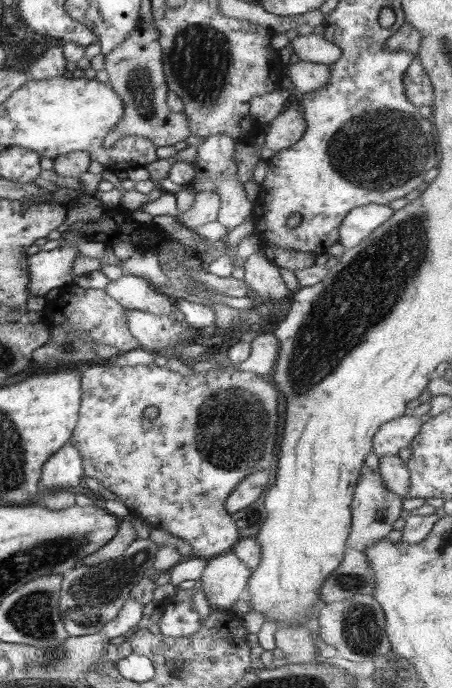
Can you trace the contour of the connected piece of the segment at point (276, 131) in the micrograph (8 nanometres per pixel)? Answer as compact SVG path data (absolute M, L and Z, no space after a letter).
M288 101L282 111L271 123L266 132L265 147L278 152L296 144L306 131L306 120L298 102Z

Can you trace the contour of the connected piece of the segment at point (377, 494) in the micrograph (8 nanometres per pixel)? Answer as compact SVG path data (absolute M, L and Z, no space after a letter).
M362 470L362 475L356 483L354 498L351 506L351 530L348 536L346 546L364 552L366 547L378 543L378 540L384 539L393 529L395 520L402 514L402 502L404 498L396 495L386 487L380 471Z

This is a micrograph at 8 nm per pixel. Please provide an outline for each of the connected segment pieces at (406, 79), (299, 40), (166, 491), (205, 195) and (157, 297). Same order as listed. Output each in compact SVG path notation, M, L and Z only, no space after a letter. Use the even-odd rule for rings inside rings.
M417 56L404 72L402 82L404 82L406 98L414 106L418 108L420 106L433 106L436 98L433 84Z
M297 35L292 41L294 53L300 60L318 64L331 65L341 56L341 48L322 35Z
M155 363L123 367L111 366L110 364L90 366L84 372L81 370L81 382L79 420L75 432L70 437L70 443L76 446L80 455L82 455L83 476L90 476L90 478L94 478L99 484L111 490L116 494L117 500L127 506L130 513L135 514L144 522L149 522L152 527L166 530L166 532L186 540L185 542L188 542L192 548L193 557L211 559L223 553L231 552L239 542L240 534L234 518L225 508L226 498L248 474L258 470L272 472L274 469L272 466L276 464L274 450L276 450L276 444L278 444L278 420L280 420L280 416L278 416L278 389L274 386L274 383L256 373L222 365L216 369L210 368L207 372L184 376L168 369L166 366L160 367ZM150 406L158 408L158 418L154 418L154 420L144 418L144 410Z
M200 191L196 193L194 203L190 209L180 212L175 219L189 230L196 232L194 230L196 226L202 226L207 222L217 220L220 206L221 198L217 191Z
M122 276L119 280L112 280L104 290L124 310L150 312L155 316L173 315L176 310L175 300L156 291L142 277Z

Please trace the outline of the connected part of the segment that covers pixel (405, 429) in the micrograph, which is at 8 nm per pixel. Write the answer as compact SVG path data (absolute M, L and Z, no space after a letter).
M406 414L391 422L382 424L374 434L372 451L380 458L386 455L398 455L420 432L423 418Z

